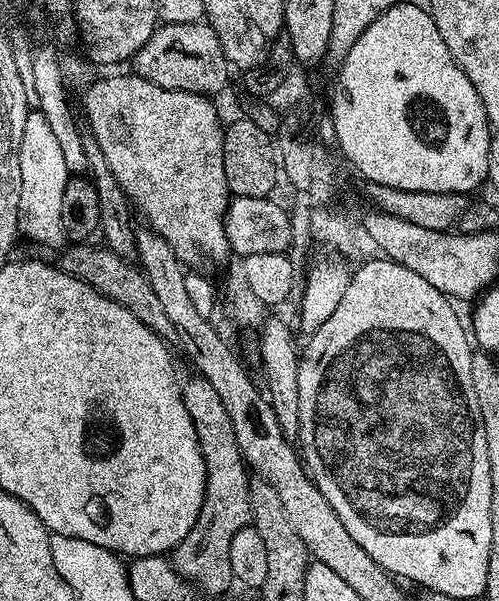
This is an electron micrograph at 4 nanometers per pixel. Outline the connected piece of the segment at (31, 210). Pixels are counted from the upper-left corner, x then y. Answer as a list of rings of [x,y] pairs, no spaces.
[[[31,109],[27,113],[27,122],[23,124],[23,141],[19,141],[19,221],[17,230],[33,243],[42,243],[45,247],[66,246],[63,229],[63,189],[67,189],[67,181],[71,173],[67,169],[67,161],[63,161],[63,153],[59,149],[59,140],[51,133],[51,124],[40,109]]]

